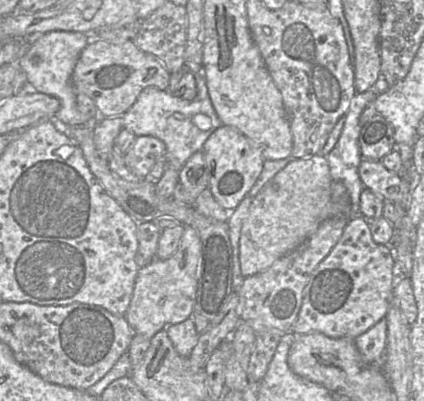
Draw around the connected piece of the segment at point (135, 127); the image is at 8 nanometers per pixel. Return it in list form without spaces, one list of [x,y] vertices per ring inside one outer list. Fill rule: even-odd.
[[[203,59],[195,80],[197,95],[193,100],[185,100],[169,90],[146,87],[122,116],[124,128],[136,136],[152,136],[164,142],[166,166],[175,170],[180,170],[193,154],[202,149],[208,137],[222,126],[208,94]]]

